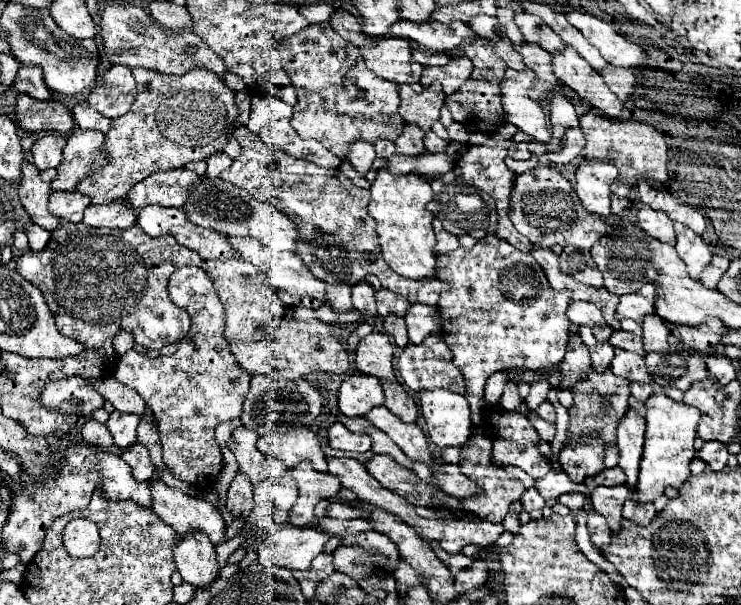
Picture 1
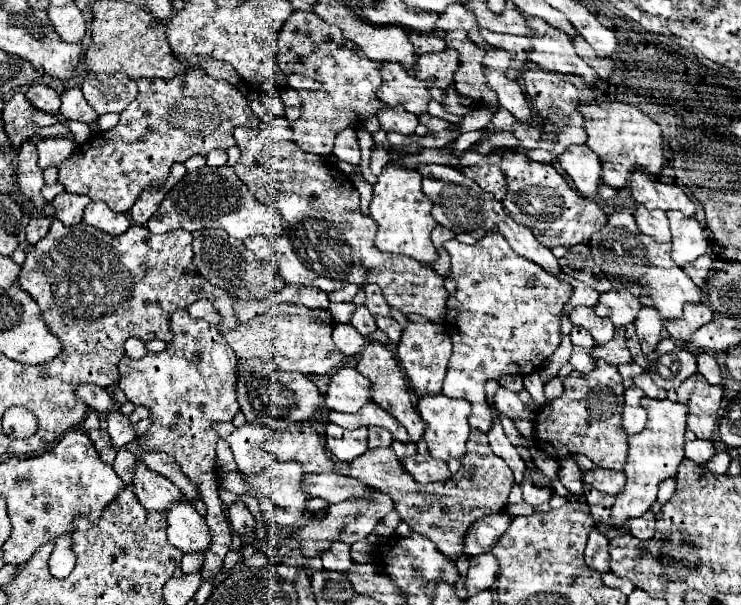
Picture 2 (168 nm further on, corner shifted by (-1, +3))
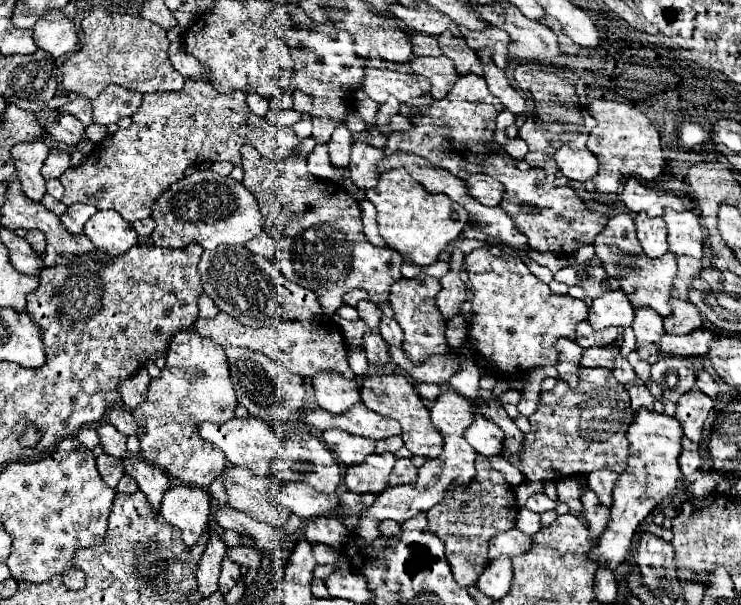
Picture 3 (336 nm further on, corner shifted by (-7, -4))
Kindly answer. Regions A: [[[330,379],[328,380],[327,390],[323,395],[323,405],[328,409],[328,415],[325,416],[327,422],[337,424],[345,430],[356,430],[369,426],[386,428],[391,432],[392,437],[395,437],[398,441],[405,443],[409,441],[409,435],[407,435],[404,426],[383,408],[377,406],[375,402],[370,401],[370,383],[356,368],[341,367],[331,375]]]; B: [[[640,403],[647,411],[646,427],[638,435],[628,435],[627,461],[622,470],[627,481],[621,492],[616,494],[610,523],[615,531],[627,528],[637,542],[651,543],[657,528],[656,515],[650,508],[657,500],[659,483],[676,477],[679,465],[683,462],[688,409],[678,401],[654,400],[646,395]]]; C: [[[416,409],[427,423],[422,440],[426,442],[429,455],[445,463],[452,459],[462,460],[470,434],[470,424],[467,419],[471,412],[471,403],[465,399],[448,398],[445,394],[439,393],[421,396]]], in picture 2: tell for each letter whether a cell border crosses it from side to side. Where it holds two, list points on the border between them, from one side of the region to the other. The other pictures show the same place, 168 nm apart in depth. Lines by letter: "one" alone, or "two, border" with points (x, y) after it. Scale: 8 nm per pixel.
A: two, border (369, 401), (353, 412), (328, 411)
B: two, border (649, 510), (647, 509), (637, 517), (632, 517), (625, 524), (626, 527)
C: one

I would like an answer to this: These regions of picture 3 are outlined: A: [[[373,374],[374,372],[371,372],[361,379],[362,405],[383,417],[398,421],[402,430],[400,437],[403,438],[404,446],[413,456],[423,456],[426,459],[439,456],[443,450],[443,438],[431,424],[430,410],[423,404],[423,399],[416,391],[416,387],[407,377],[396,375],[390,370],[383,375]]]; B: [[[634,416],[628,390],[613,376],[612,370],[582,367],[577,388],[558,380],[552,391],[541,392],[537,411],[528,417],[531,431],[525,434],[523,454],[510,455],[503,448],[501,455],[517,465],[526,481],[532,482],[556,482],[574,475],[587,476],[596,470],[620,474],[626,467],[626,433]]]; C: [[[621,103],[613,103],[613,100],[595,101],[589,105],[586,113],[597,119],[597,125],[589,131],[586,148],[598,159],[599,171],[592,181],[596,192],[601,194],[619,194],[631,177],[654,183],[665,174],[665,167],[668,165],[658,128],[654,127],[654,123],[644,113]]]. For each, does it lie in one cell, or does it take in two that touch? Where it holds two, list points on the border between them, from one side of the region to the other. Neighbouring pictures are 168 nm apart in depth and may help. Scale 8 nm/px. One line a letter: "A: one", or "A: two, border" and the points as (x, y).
A: one
B: one
C: one

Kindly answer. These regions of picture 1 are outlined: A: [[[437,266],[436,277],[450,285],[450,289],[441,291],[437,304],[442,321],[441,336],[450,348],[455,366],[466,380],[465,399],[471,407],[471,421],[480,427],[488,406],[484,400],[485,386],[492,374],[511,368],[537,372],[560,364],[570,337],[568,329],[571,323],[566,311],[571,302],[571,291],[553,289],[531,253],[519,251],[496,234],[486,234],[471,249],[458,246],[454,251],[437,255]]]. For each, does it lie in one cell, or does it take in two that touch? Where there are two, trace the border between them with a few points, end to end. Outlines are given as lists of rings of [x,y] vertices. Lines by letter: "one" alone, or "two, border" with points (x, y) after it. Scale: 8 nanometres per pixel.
A: one

